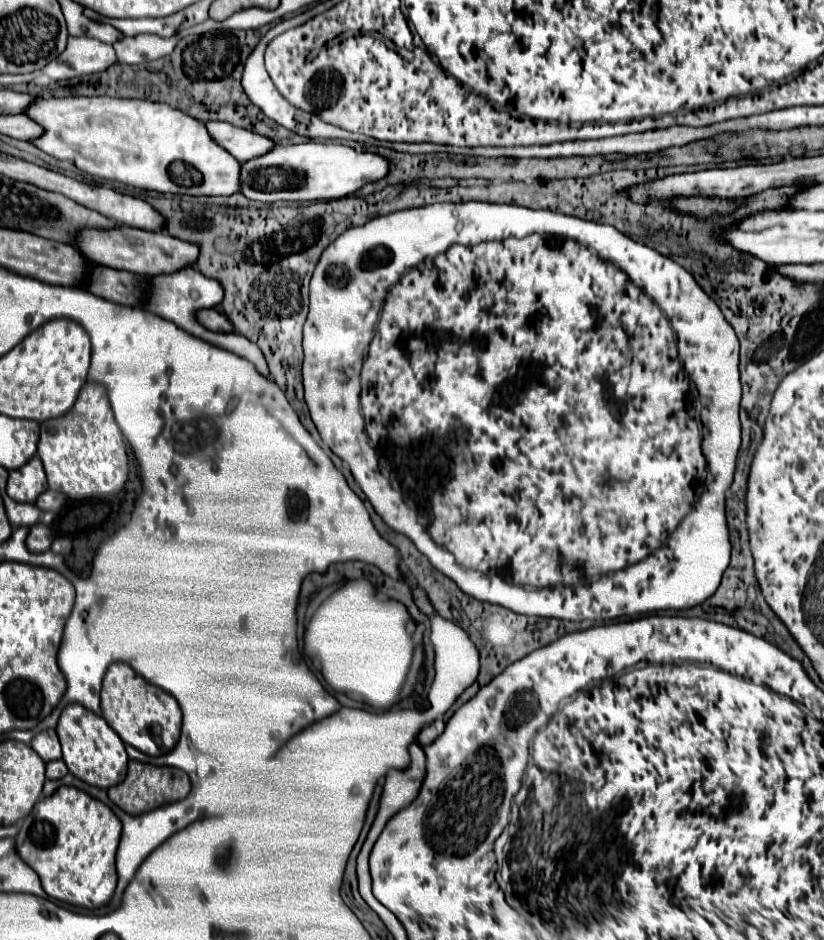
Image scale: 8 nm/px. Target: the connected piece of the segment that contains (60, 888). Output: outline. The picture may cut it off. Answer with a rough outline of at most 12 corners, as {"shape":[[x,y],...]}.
{"shape":[[59,787],[21,821],[43,891],[95,909],[115,891],[121,821]]}

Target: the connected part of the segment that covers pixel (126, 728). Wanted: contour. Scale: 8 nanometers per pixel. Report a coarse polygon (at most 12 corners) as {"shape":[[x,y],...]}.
{"shape":[[127,663],[107,669],[103,719],[155,757],[179,741],[181,709]]}

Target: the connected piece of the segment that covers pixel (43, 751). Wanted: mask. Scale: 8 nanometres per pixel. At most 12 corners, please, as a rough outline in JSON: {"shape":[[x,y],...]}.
{"shape":[[55,729],[39,733],[31,747],[45,763],[61,757]]}

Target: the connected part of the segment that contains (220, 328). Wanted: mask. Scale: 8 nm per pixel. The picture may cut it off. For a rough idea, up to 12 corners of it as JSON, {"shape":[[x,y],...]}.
{"shape":[[215,309],[197,311],[197,321],[209,331],[235,333],[231,321]]}

